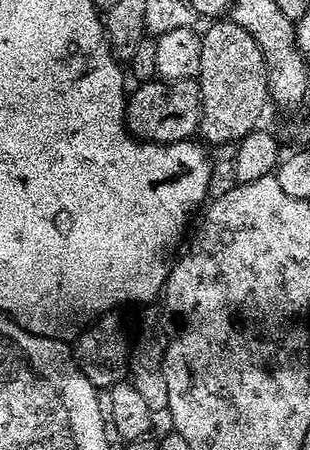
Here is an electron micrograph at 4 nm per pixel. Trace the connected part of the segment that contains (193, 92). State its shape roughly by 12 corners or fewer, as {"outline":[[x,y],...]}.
{"outline":[[196,78],[144,82],[124,123],[141,142],[187,142],[200,126]]}

